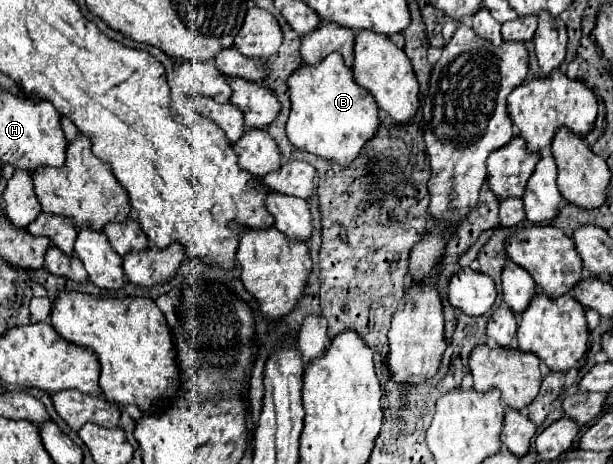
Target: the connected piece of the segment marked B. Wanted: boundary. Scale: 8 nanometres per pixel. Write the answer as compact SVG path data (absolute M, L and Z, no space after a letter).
M337 52L325 56L313 66L297 68L289 76L287 88L291 100L287 138L297 148L347 166L379 128L373 96L353 80L351 68L343 64L343 58Z

